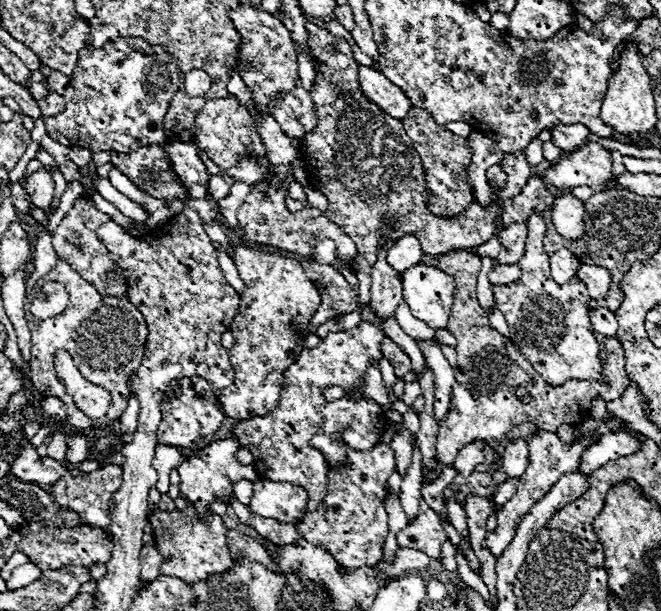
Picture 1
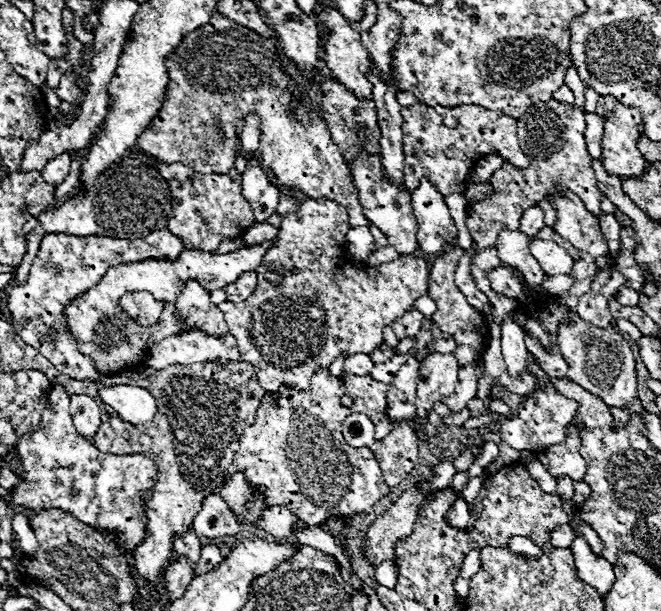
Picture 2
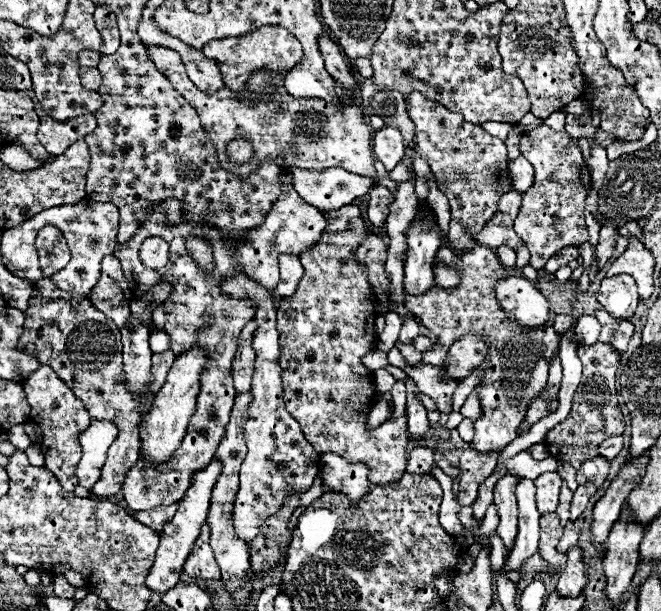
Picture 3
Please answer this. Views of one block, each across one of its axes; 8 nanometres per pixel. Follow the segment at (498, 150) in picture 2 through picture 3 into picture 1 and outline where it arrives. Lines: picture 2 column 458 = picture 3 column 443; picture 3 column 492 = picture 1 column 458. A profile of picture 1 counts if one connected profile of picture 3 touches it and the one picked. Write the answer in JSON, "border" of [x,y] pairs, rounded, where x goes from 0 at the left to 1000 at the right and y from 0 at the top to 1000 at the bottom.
{"border":[[[623,173],[617,190],[608,193],[608,203],[617,223],[623,226],[623,232],[629,236],[629,245],[635,249],[635,259],[641,262],[641,278],[648,282],[644,288],[648,311],[654,311],[648,340],[654,340],[654,347],[666,354],[693,354],[693,347],[699,347],[711,331],[717,331],[714,311],[705,298],[705,278],[714,259],[711,232],[699,223],[666,213],[663,203],[654,196],[654,190],[644,180],[629,173]]]}

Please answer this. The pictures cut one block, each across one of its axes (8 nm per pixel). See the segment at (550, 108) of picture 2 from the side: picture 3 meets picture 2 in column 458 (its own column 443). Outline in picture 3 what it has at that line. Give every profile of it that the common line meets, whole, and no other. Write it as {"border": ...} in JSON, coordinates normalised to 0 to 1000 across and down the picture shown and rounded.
{"border":[[[657,426],[657,452],[660,452],[663,471],[685,471],[696,462],[694,448],[669,426]]]}

